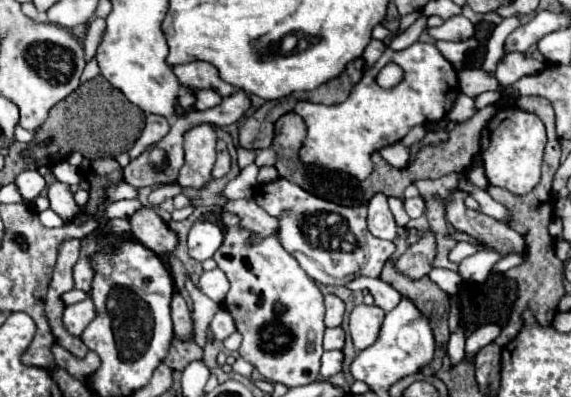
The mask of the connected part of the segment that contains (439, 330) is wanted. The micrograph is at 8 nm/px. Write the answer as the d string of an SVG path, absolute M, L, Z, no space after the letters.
M388 262L384 266L380 278L384 282L388 282L390 286L394 286L402 296L408 296L422 310L422 314L426 314L430 318L438 348L436 348L434 360L422 368L422 374L424 376L436 374L446 356L446 344L450 338L450 330L448 330L450 296L444 290L440 290L438 284L434 284L428 276L424 276L420 280L408 280L406 276L400 276L400 272L396 272L392 262Z

